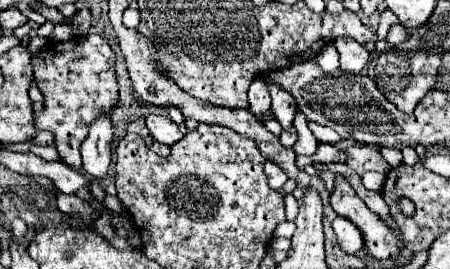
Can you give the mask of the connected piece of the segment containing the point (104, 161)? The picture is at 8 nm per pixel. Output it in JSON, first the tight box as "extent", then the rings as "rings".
{"extent":[81,118,115,180],"rings":[[[97,118],[91,128],[89,136],[81,146],[83,156],[83,168],[87,174],[91,174],[95,180],[103,180],[109,172],[111,164],[111,142],[113,142],[115,126],[111,118]]]}

